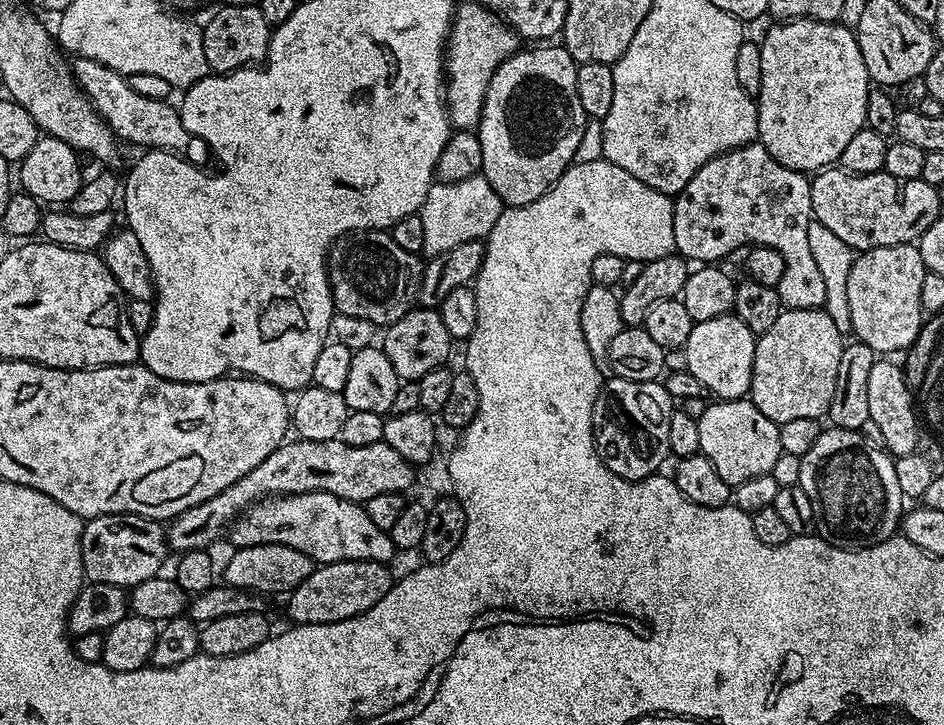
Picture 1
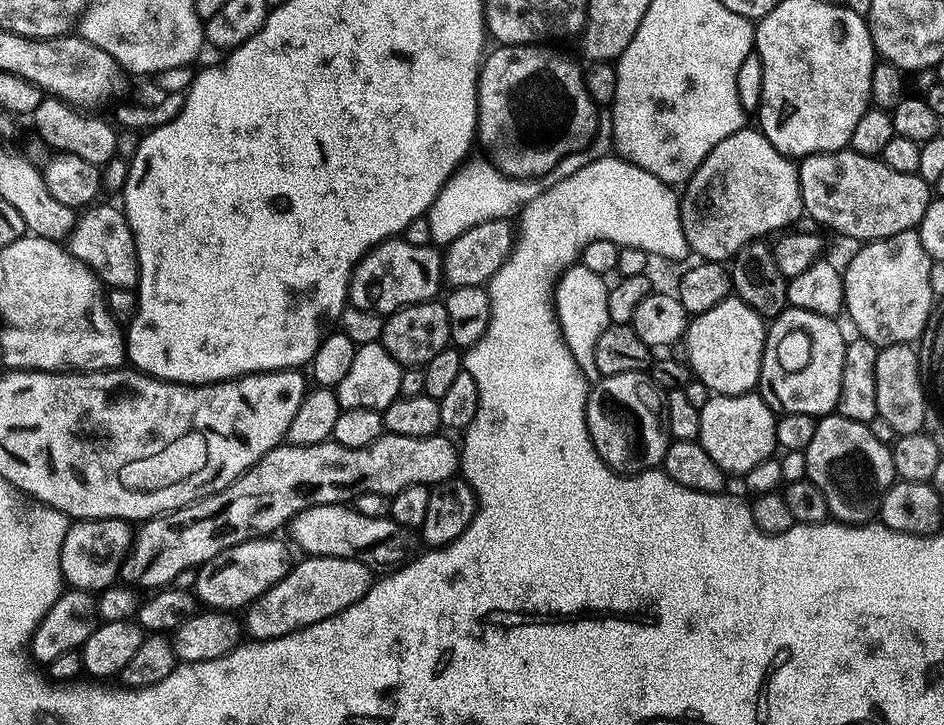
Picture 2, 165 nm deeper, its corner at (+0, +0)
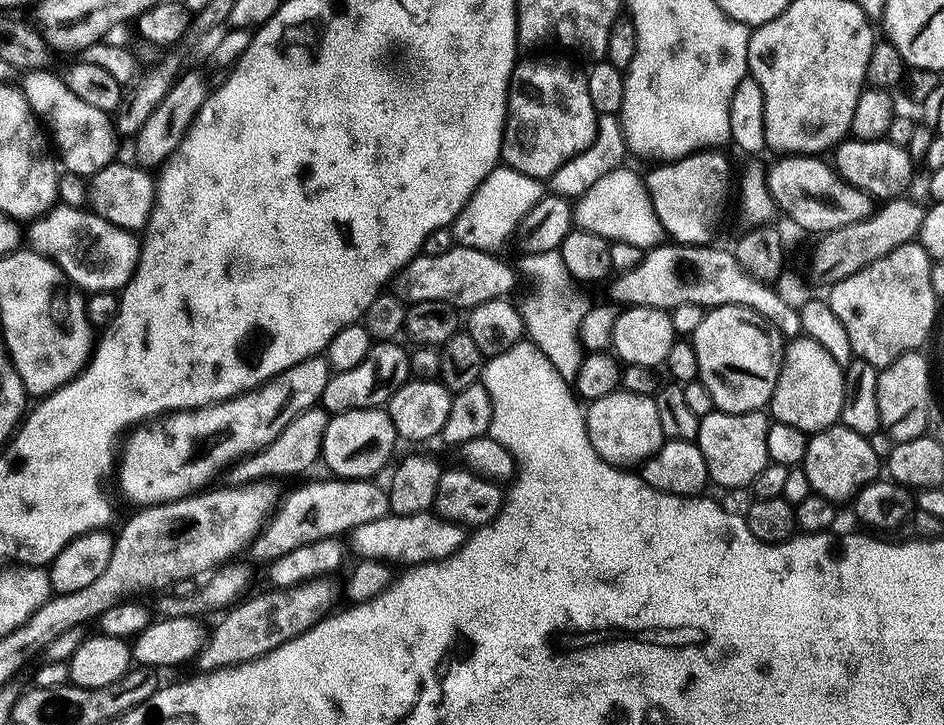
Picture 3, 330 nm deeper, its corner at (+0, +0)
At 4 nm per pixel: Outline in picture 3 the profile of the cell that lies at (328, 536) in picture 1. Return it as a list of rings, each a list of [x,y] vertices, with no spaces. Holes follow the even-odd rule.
[[[429,510],[410,514],[409,516],[393,516],[391,514],[378,518],[376,522],[353,528],[350,532],[352,548],[357,557],[365,560],[382,560],[389,565],[415,566],[429,564],[432,560],[441,560],[457,551],[466,539],[466,532],[459,524],[444,520],[435,511]]]

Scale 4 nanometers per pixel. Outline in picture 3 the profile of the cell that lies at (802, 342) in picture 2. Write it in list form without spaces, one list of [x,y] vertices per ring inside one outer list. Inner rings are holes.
[[[800,334],[787,341],[782,352],[778,382],[774,386],[770,401],[770,409],[772,408],[770,416],[773,421],[793,424],[803,429],[806,434],[818,432],[840,420],[839,410],[830,412],[828,398],[816,396],[816,394],[820,394],[816,390],[818,388],[816,386],[816,347],[818,345],[826,356],[832,356],[826,346],[807,334]]]

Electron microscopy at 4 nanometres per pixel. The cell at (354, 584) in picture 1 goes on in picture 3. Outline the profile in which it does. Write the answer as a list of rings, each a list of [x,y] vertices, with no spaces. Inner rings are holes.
[[[307,579],[303,583],[290,585],[289,588],[276,586],[271,589],[273,592],[260,592],[257,596],[249,595],[247,598],[241,599],[239,603],[227,609],[219,617],[221,620],[217,622],[216,629],[213,632],[211,629],[210,635],[205,639],[198,657],[199,671],[201,673],[213,672],[216,668],[228,668],[231,664],[245,664],[248,660],[257,660],[270,650],[282,646],[290,638],[294,638],[305,632],[306,629],[314,627],[319,620],[323,620],[337,607],[337,605],[335,606],[336,588],[328,580],[330,579]]]

